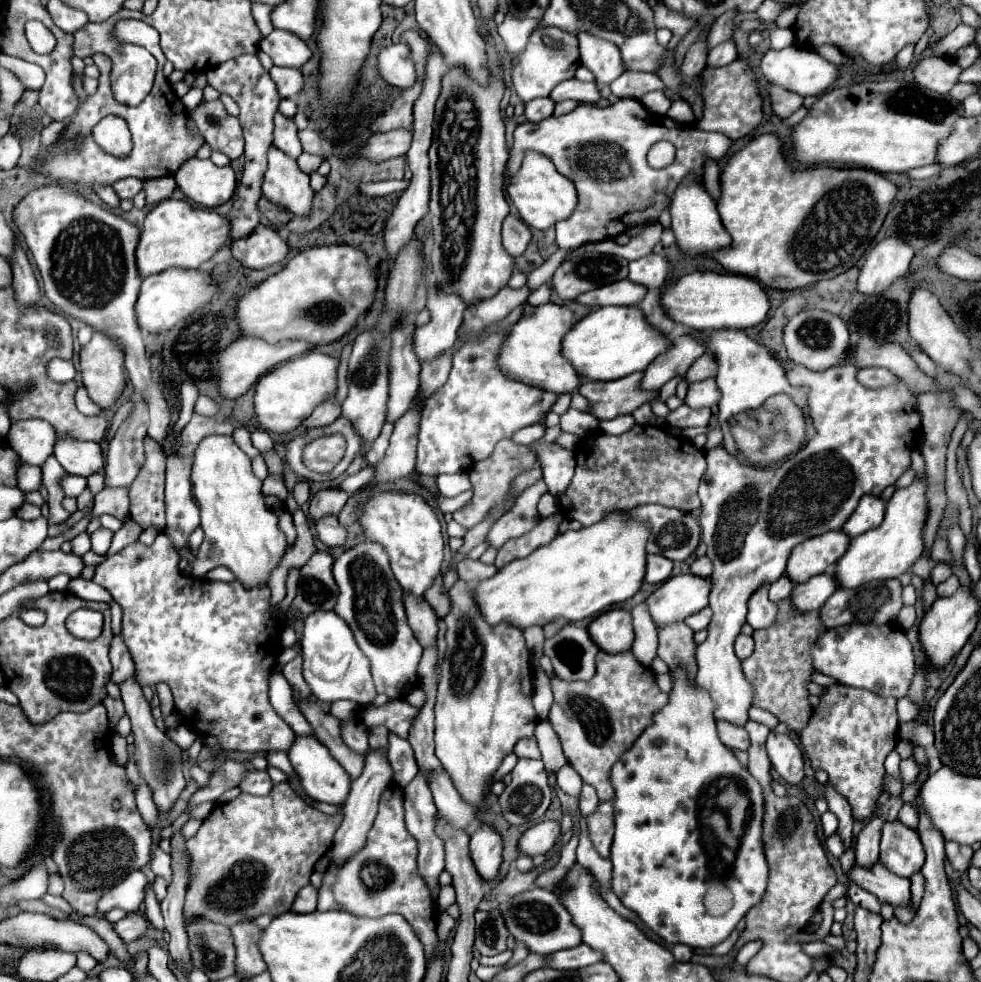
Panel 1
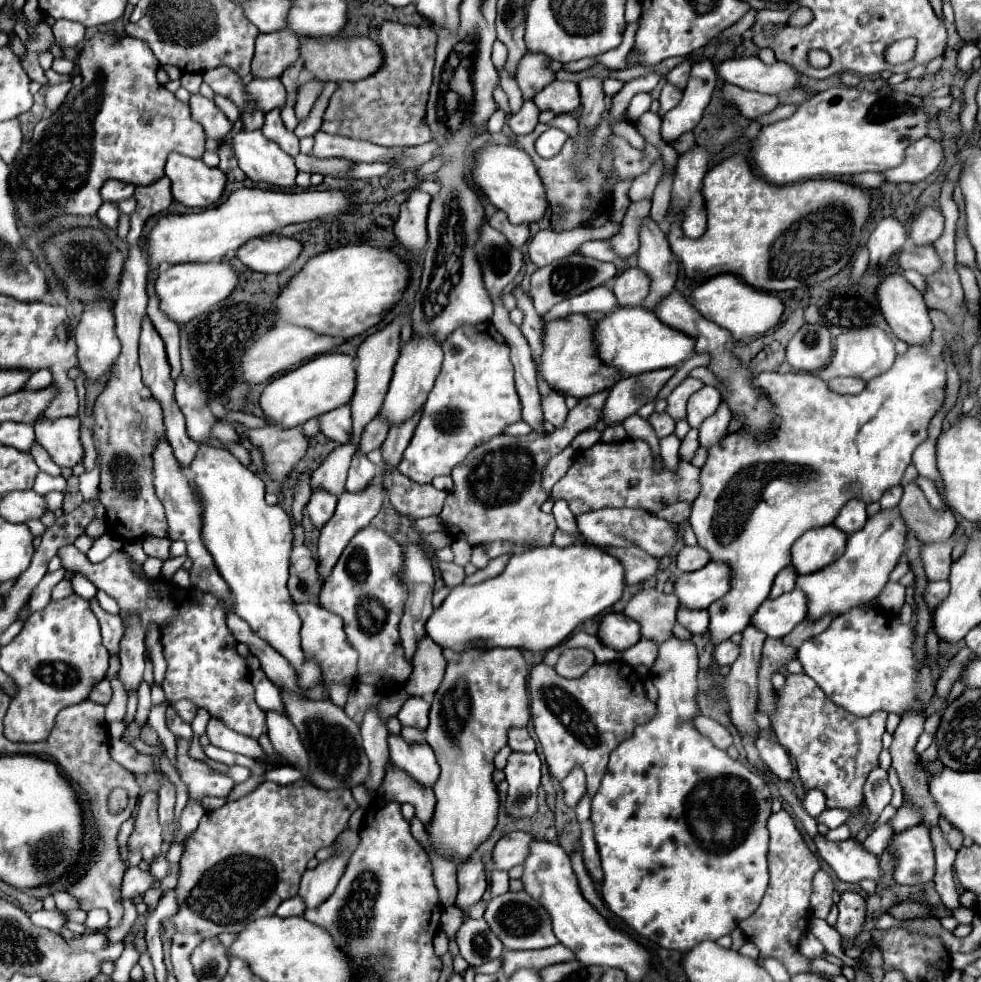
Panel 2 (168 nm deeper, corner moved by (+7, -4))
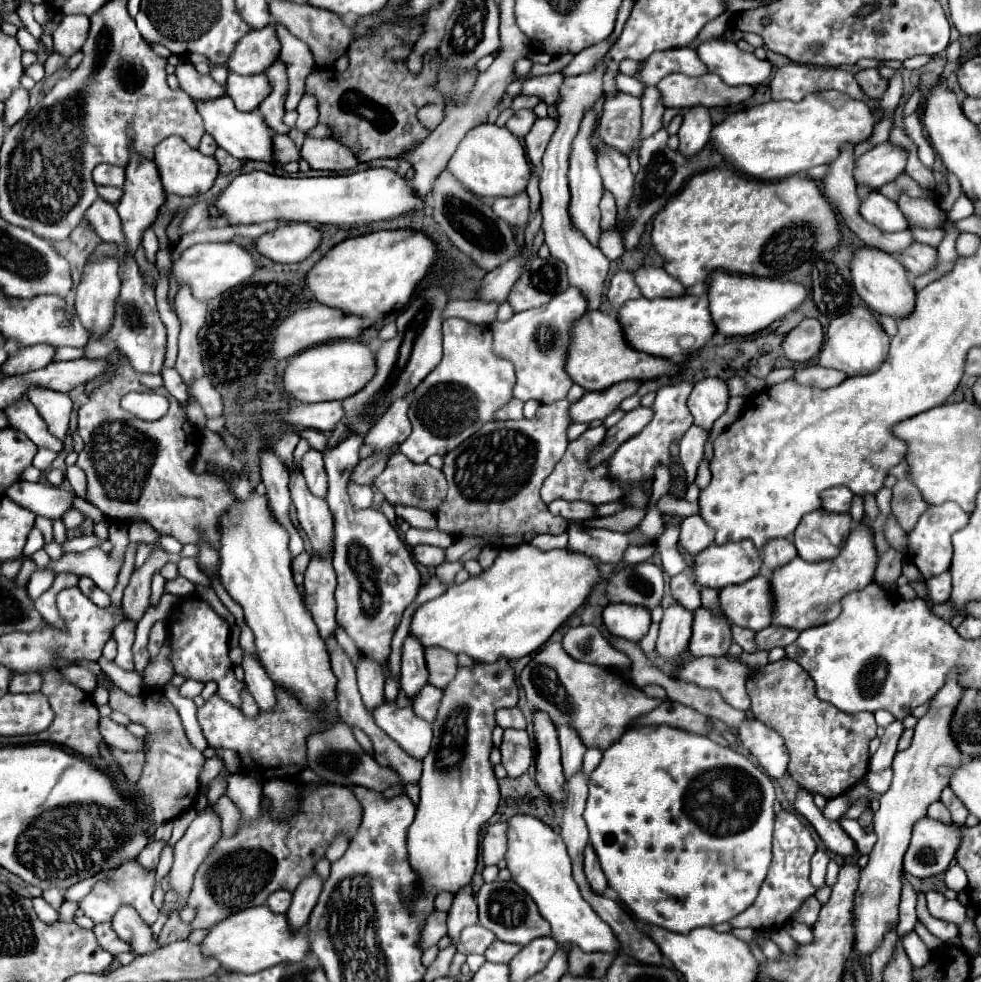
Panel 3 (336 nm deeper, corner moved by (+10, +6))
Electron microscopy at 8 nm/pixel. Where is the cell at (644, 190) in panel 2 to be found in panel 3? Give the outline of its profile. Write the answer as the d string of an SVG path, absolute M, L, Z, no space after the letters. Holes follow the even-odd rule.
M673 48L663 52L653 52L641 64L641 82L643 86L657 86L657 82L673 72L681 72L687 76L703 76L709 70L697 58L693 48Z

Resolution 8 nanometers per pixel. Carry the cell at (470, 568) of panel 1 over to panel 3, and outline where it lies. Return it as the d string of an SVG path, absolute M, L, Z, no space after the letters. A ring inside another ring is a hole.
M419 544L419 546L413 546L413 556L419 564L423 566L439 566L443 560L445 560L445 554L441 548L437 546L427 546L427 544Z

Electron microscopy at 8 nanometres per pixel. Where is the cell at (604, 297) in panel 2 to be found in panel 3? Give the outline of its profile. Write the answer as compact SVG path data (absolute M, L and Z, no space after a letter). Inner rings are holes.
M567 288L565 292L557 294L549 304L523 310L513 314L507 322L493 322L493 352L499 354L499 358L509 358L515 366L515 388L513 396L527 402L537 400L541 404L551 404L557 400L563 400L573 386L571 376L565 372L565 360L567 360L567 348L571 340L571 326L585 314L587 302L579 290Z

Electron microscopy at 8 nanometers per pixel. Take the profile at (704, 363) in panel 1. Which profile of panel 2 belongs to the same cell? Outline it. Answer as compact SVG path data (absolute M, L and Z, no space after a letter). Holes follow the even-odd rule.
M686 378L686 380L682 380L682 382L672 390L672 394L666 398L666 402L668 402L666 412L668 412L674 420L686 418L686 400L690 398L690 394L694 394L696 390L700 390L702 386L704 386L704 382L698 380L698 378Z

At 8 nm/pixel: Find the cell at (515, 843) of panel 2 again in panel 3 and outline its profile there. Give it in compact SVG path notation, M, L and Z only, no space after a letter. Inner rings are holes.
M505 822L491 824L483 836L481 850L483 850L483 862L485 864L499 864L505 858L507 852L507 840L505 840Z

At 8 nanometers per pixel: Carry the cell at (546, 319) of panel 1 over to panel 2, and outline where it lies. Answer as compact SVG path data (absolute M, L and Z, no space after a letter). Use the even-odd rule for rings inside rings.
M570 314L566 318L556 318L542 324L542 354L538 358L538 372L542 378L564 396L584 398L596 394L604 388L614 386L620 380L620 372L604 366L596 358L592 342L592 324L582 314Z

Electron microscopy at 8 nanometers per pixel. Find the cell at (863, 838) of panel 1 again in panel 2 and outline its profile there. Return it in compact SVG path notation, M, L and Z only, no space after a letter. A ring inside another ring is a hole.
M876 768L870 772L866 784L864 784L864 804L870 810L864 828L874 828L878 822L882 810L890 804L892 800L892 788L888 784L888 774L882 768Z

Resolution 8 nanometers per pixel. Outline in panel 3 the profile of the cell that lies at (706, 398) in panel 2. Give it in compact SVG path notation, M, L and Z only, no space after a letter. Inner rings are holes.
M703 378L693 386L687 406L695 420L695 426L711 430L715 420L727 410L727 402L729 402L727 384L719 378Z

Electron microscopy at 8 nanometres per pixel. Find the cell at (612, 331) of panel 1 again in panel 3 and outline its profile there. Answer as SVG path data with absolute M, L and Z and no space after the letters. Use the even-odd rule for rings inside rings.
M683 294L677 298L637 298L629 300L619 310L619 322L623 324L627 342L639 350L647 352L651 356L661 356L667 360L681 360L689 356L691 352L697 352L703 348L713 334L717 332L711 314L709 314L709 300L707 294Z

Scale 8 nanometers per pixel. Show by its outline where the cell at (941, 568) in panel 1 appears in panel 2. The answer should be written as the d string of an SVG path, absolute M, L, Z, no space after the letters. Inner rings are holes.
M958 526L958 530L952 534L950 540L942 542L942 544L924 544L922 546L922 562L926 568L926 576L930 582L934 580L948 580L950 576L950 566L952 566L952 546L956 536L960 536L964 530Z

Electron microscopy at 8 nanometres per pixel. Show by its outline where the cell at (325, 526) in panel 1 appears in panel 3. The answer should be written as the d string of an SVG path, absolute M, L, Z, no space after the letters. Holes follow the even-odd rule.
M309 450L301 460L301 472L307 480L309 490L315 496L325 498L325 494L327 494L327 472L323 468L323 454L317 450Z

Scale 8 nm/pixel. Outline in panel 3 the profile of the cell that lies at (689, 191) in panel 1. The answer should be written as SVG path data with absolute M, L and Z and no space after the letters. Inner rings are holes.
M691 106L683 112L683 124L679 128L679 150L685 156L697 154L707 142L711 134L711 114L707 106Z

